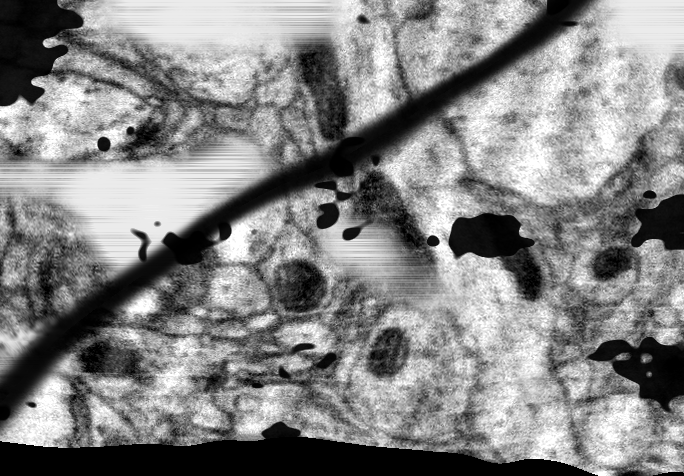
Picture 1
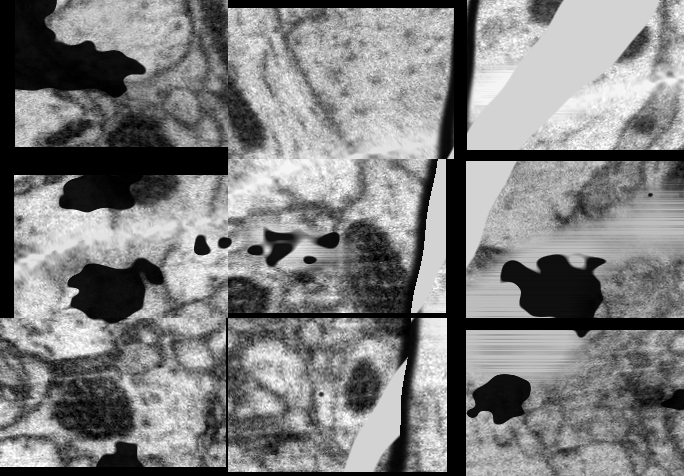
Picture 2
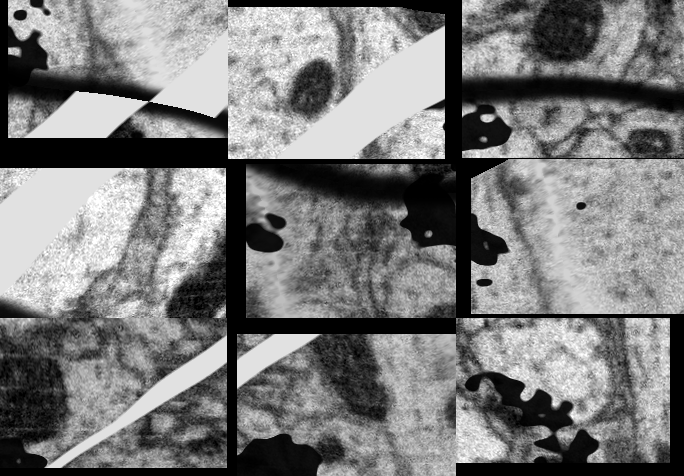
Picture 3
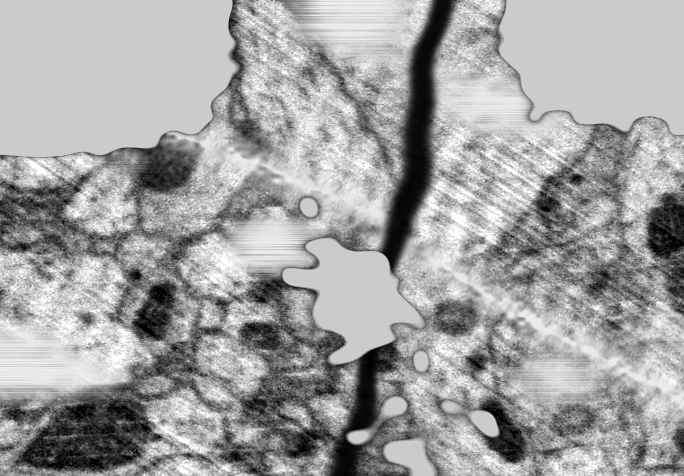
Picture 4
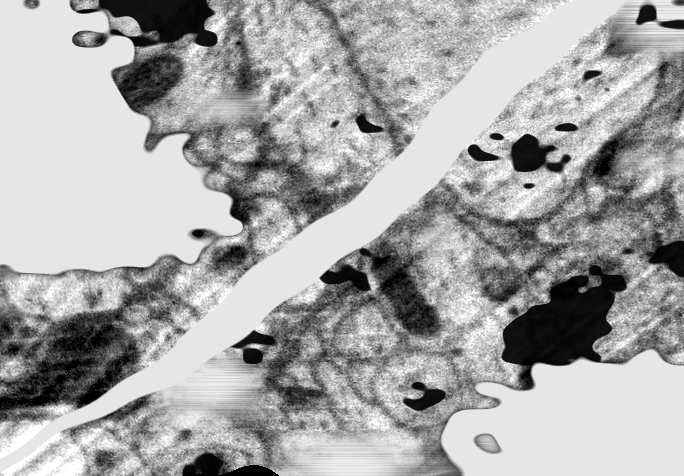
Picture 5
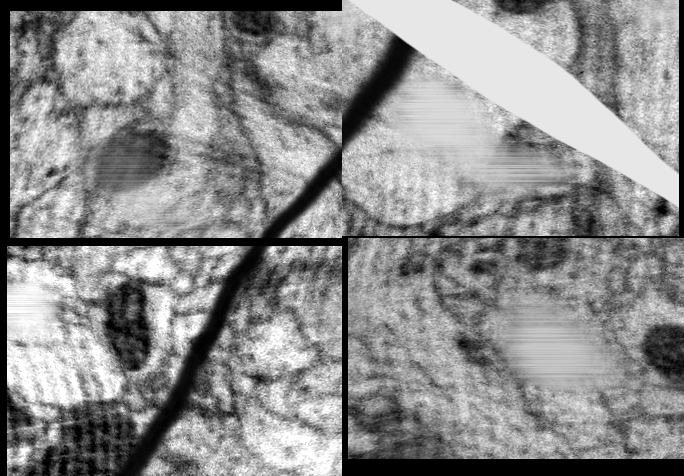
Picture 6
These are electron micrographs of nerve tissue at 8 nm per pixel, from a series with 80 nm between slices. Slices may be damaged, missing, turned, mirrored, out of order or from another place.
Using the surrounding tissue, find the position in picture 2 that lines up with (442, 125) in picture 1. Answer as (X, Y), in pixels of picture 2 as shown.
(409, 166)

